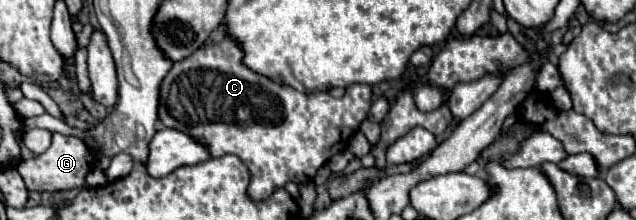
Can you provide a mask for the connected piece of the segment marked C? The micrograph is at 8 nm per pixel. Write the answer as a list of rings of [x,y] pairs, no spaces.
[[[226,35],[222,41],[212,43],[208,47],[200,47],[190,57],[176,61],[162,81],[158,115],[166,127],[184,131],[194,139],[202,141],[210,149],[212,157],[220,157],[226,153],[238,155],[252,173],[248,195],[258,201],[266,199],[274,189],[284,187],[288,181],[312,181],[316,171],[334,153],[346,149],[350,137],[360,129],[362,121],[366,121],[368,117],[372,105],[372,87],[354,83],[346,87],[346,93],[340,99],[334,99],[328,93],[306,95],[252,71],[242,63],[242,59],[242,47],[238,45],[238,41],[234,41],[234,37]]]

